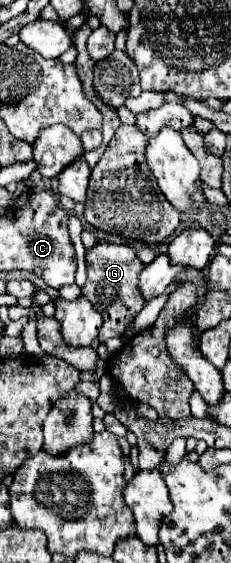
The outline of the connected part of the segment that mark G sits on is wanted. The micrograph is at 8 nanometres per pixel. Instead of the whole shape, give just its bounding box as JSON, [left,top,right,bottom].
[82,242,144,342]

